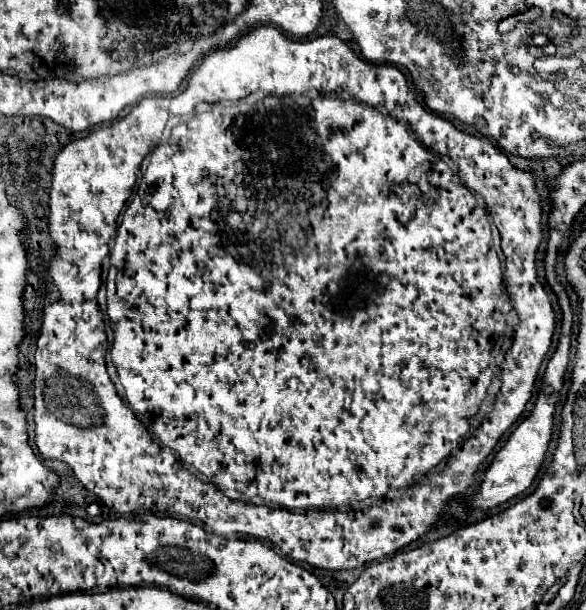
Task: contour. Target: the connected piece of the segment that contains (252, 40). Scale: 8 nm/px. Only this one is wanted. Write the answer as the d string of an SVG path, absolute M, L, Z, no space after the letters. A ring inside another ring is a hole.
M259 26L259 28L255 28L255 30L253 30L253 32L249 32L249 34L247 34L247 36L243 36L243 38L241 38L241 40L239 40L239 42L237 42L237 44L235 44L235 46L233 46L233 48L225 48L225 50L215 50L215 52L211 52L211 54L209 54L209 56L205 56L205 55L206 55L206 54L208 54L208 52L209 52L209 50L205 50L205 36L201 36L201 37L199 37L199 38L198 38L198 39L197 39L197 40L196 40L196 41L195 41L195 43L194 43L194 45L193 45L193 48L192 48L192 50L195 50L195 48L197 48L197 50L199 50L199 52L203 52L203 54L201 54L201 56L199 56L199 58L197 58L197 60L195 60L195 62L193 62L193 68L191 68L191 72L189 72L189 74L187 74L187 76L185 76L185 78L183 78L183 80L181 80L181 84L179 84L179 88L177 88L177 90L175 90L175 92L171 92L171 94L145 94L145 96L143 96L143 98L139 98L139 102L135 102L135 104L131 104L131 106L125 106L125 108L124 108L124 109L123 109L123 110L121 110L121 112L120 112L120 113L119 113L119 115L118 115L118 117L117 117L117 118L116 118L116 119L114 119L114 120L113 120L113 121L112 121L112 122L110 122L110 123L102 123L102 124L100 124L100 125L98 125L98 126L95 126L95 127L93 127L93 128L92 128L92 129L91 129L91 130L90 130L90 131L89 131L89 132L88 132L88 133L87 133L87 134L86 134L86 135L85 135L85 137L82 137L82 138L78 138L78 139L74 139L74 140L73 140L73 142L69 142L69 144L67 144L67 146L65 146L65 148L63 148L63 150L61 150L61 152L59 152L59 154L57 154L57 158L55 158L55 168L53 168L53 186L51 186L51 214L49 214L49 234L51 234L51 238L53 238L53 240L55 240L55 244L57 244L57 254L55 254L55 258L53 258L53 264L51 264L51 278L53 278L53 284L55 284L55 286L57 286L57 290L59 290L59 294L61 294L61 300L59 300L59 302L57 302L57 304L53 304L53 306L47 306L47 308L45 308L45 312L43 312L43 328L41 328L41 336L39 336L39 340L37 340L37 352L35 352L35 368L37 368L37 372L35 372L35 376L37 376L37 380L34 380L34 407L33 407L33 410L34 410L34 421L35 421L35 424L37 424L37 426L35 426L35 444L37 444L37 448L39 448L39 452L41 452L41 454L43 454L43 458L47 458L47 460L53 460L53 458L55 458L55 460L63 460L63 462L67 462L67 464L69 464L69 466L71 466L71 468L73 468L73 472L75 472L75 476L77 476L77 480L79 480L79 482L81 482L81 484L83 484L83 486L85 486L85 488L87 488L87 490L89 490L89 492L93 492L93 494L95 494L95 496L97 496L97 498L99 498L99 500L101 500L101 502L103 502L103 504L105 504L105 506L109 506L109 508L111 508L111 510L115 510L115 512L119 512L119 514L123 514L123 516L127 516L127 514L135 514L135 512L139 512L139 510L153 510L153 512L165 512L165 514L171 514L171 516L177 516L177 518L185 518L185 520L195 520L195 522L201 522L201 524L203 524L203 526L205 526L205 530L211 530L211 532L215 532L215 534L243 534L243 536L251 536L251 538L257 538L257 540L261 540L261 542L267 542L267 544L271 544L271 546L275 546L275 548L277 548L277 550L279 550L279 552L281 552L281 556L285 556L285 558L291 558L291 560L295 560L295 562L307 562L307 564L311 564L311 566L317 566L317 568L325 568L325 570L353 570L353 568L363 568L363 566L367 566L367 564L369 564L369 562L373 562L373 546L401 546L401 548L403 548L403 546L407 546L407 544L411 544L411 542L415 542L415 540L417 540L417 538L419 538L419 536L421 536L421 534L425 534L425 532L427 532L427 530L429 530L429 528L431 528L431 526L433 526L433 524L435 524L435 522L437 522L437 518L439 518L439 514L441 514L441 510L443 510L443 506L445 506L445 502L447 502L447 500L449 500L449 498L453 498L453 496L461 496L461 494L465 494L465 490L467 490L467 488L469 488L469 486L471 486L471 482L473 482L473 474L475 474L475 472L477 472L477 468L479 468L479 466L481 466L481 462L483 462L483 460L485 460L485 458L487 458L487 456L489 456L489 452L491 452L491 450L493 450L493 446L495 446L495 444L497 444L497 440L499 440L499 438L501 438L501 436L503 436L503 434L505 434L505 432L507 432L507 430L509 430L509 428L511 428L511 424L515 424L515 422L517 422L517 418L519 418L519 416L521 416L521 414L523 414L523 410L525 410L525 404L527 404L527 400L529 400L529 398L531 398L531 390L533 390L533 384L535 384L535 376L537 376L537 372L539 372L539 366L541 366L541 362L543 362L543 356L545 356L545 354L547 354L547 350L549 350L549 346L551 346L551 336L553 336L553 330L555 330L555 312L553 312L553 308L551 308L551 300L549 300L549 294L547 294L547 292L545 292L545 286L543 286L543 284L539 284L539 280L537 280L537 268L535 268L535 256L537 256L537 246L539 246L539 242L541 242L541 204L539 204L539 194L537 194L537 188L535 188L535 180L533 180L533 178L531 178L531 176L529 176L529 174L527 174L527 172L523 172L523 170L517 170L517 168L515 168L515 166L513 166L513 164L511 164L511 162L509 162L509 158L507 158L507 156L505 156L505 152L501 152L501 150L499 150L499 148L497 148L497 146L495 146L495 144L493 144L493 142L489 142L489 140L487 140L487 138L479 138L479 136L473 136L473 134L467 134L467 132L461 132L461 130L459 130L459 128L455 128L455 126L453 126L453 124L451 124L451 122L449 122L449 120L445 120L445 118L441 118L441 116L435 116L435 114L429 114L429 112L427 112L427 110L425 110L425 108L423 108L423 104L419 104L419 96L417 96L417 92L415 92L415 90L411 90L411 86L409 86L409 82L407 82L407 78L405 78L405 76L403 76L403 72L401 72L401 70L399 70L399 68L395 68L395 66L389 66L389 64L371 64L371 62L367 62L367 60L361 60L361 58L359 58L359 56L357 56L357 54L355 54L355 52L353 52L353 50L351 50L351 48L349 48L349 46L347 46L347 44L345 44L345 42L341 42L341 40L339 40L339 38L337 38L337 36L321 36L321 38L315 38L315 40L291 40L291 38L287 38L287 36L285 36L285 34L283 34L283 32L279 32L279 30L277 30L277 28L273 28L273 26ZM311 88L315 88L315 90L317 90L317 92L321 92L321 94L327 94L327 92L328 92L328 94L331 94L331 95L332 95L332 96L333 96L333 97L334 97L334 96L337 96L337 97L338 97L338 98L331 98L331 96L319 96L319 98L315 98L315 100L303 100L303 98L301 98L301 100L299 100L299 98L295 98L295 96L287 96L287 94L305 94L305 92L309 92L309 90L311 90ZM143 158L144 158L144 159L146 159L146 158L147 158L147 159L148 159L148 160L147 160L147 161L148 161L148 164L147 164L147 168L146 168L146 170L145 170L145 171L144 171L144 172L141 172L141 174L140 174L140 178L138 178L138 180L137 180L137 174L139 174L139 168L141 168L141 162L143 162L143 161L144 161L144 160L143 160ZM119 212L125 212L125 214L124 214L124 213L123 213L123 222L121 222L121 224L120 224L120 221L119 221L119 219L118 219L118 220L117 220L117 218L119 218ZM494 224L495 224L495 226L497 226L497 230L499 230L499 234L501 234L501 250L503 250L503 256L505 256L505 272L501 272L501 262L499 262L499 258L497 258L497 252L495 252L495 248L493 248L493 240L491 240L491 226L492 226L492 225L494 225ZM105 256L109 256L109 259L110 259L110 263L111 263L111 268L109 268L109 276L107 276L107 312L109 312L109 318L111 318L111 328L113 328L113 350L111 350L111 356L113 356L113 364L115 364L115 366L117 366L117 372L119 372L119 380L121 380L121 384L123 384L123 386L125 386L125 394L127 394L127 402L129 402L129 406L131 406L131 408L133 408L133 410L135 410L135 412L139 412L139 414L143 414L143 416L145 416L145 418L147 418L147 420L149 420L149 426L151 426L151 430L153 430L153 434L155 434L155 436L157 436L157 438L159 438L159 440L161 440L161 444L165 444L165 446L169 446L169 448L171 448L171 450L169 450L169 448L161 448L161 446L159 446L159 444L157 444L157 442L155 442L155 440L153 440L153 438L151 438L151 434L149 434L149 432L147 432L147 428L145 428L145 424L143 424L143 422L139 422L139 420L137 420L137 418L135 418L135 412L133 412L133 410L129 410L129 406L125 406L125 402L123 402L123 400L121 400L121 396L119 396L119 394L117 394L117 390L115 390L115 386L113 386L113 382L111 382L111 380L109 380L109 376L108 376L108 373L107 373L107 369L106 369L106 352L107 352L107 334L105 334L105 322L103 322L103 314L101 314L101 310L99 310L99 304L97 304L97 292L99 292L99 286L101 286L101 268L103 268L103 258L105 258ZM511 306L513 306L513 308L515 308L515 310L517 310L517 316L519 316L519 324L517 324L517 328L515 328L515 332L513 332L513 342L511 342L511 348L509 348L509 350L507 350L507 352L505 352L505 360L503 360L503 364L501 364L501 388L499 388L499 394L497 394L497 398L495 398L495 402L493 402L493 410L491 410L491 412L489 412L489 414L487 414L487 416L483 416L483 420L481 420L481 426L479 426L479 428L477 428L477 424L479 424L479 420L477 420L477 418L475 418L475 414L477 414L477 410L479 410L479 406L481 406L481 404L483 404L483 400L485 400L485 398L487 398L487 388L489 388L489 384L491 384L491 378L493 378L493 376L495 376L495 372L497 372L497 368L499 368L499 362L501 362L501 358L503 358L503 348L505 348L505 342L507 342L507 324L505 324L505 314L507 314L507 312L509 312L509 310L511 310ZM461 444L463 444L463 448L461 448L461 450L459 450L459 452L457 452L457 454L455 454L455 456L451 456L451 458L449 458L449 460L447 460L447 462L445 462L445 466L441 466L441 470L439 470L439 472L435 472L435 474L429 474L429 476L425 476L425 474L427 474L427 472L429 472L429 470L431 470L431 468L435 468L435 466L439 466L439 464L441 464L441 462L443 462L443 460L445 460L445 458L447 458L447 456L449 456L449 454L451 454L451 450L453 450L453 448L457 448L457 446L461 446ZM173 450L175 450L175 452L177 452L177 454L179 454L179 456L181 456L181 458L183 458L183 462L185 462L185 464L187 464L187 466L189 466L189 468L191 468L191 470L193 470L193 472L199 472L199 474L203 474L203 478L205 478L205 480L207 480L207 482L203 482L203 480L199 480L199 478L197 478L197 476L195 476L195 474L191 474L191 472L189 472L189 470L185 470L185 464L183 464L183 462L181 462L181 460L179 460L179 458L177 458L177 454L173 454ZM405 484L413 484L413 486L411 486L411 488L409 488L409 490L407 490L407 492L405 492L405 494L403 494L403 496L399 496L399 498L393 498L393 500L391 500L391 498L379 498L379 500L375 500L375 502L373 502L373 504L371 504L371 506L369 506L369 508L361 508L361 510L349 510L349 512L341 512L341 510L315 510L315 508L341 508L341 506L349 506L349 504L351 504L351 502L353 502L353 500L365 500L365 498L371 498L371 496L385 496L385 494L387 494L387 490L389 490L389 488L401 488L401 486L405 486ZM221 490L223 490L223 492L235 492L235 494L237 494L237 496L241 496L241 498L243 498L243 500L247 500L247 502L251 502L251 504L245 504L245 502L241 502L241 500L229 500L229 498L227 498L227 496L225 496L225 494L223 494L223 492L221 492ZM253 504L277 504L277 506L281 506L281 508L287 508L287 510L281 510L281 508L271 508L271 506L269 506L269 510L265 510L265 506L253 506ZM357 546L369 546L369 550L365 550L365 554L361 554L361 550L357 550Z

